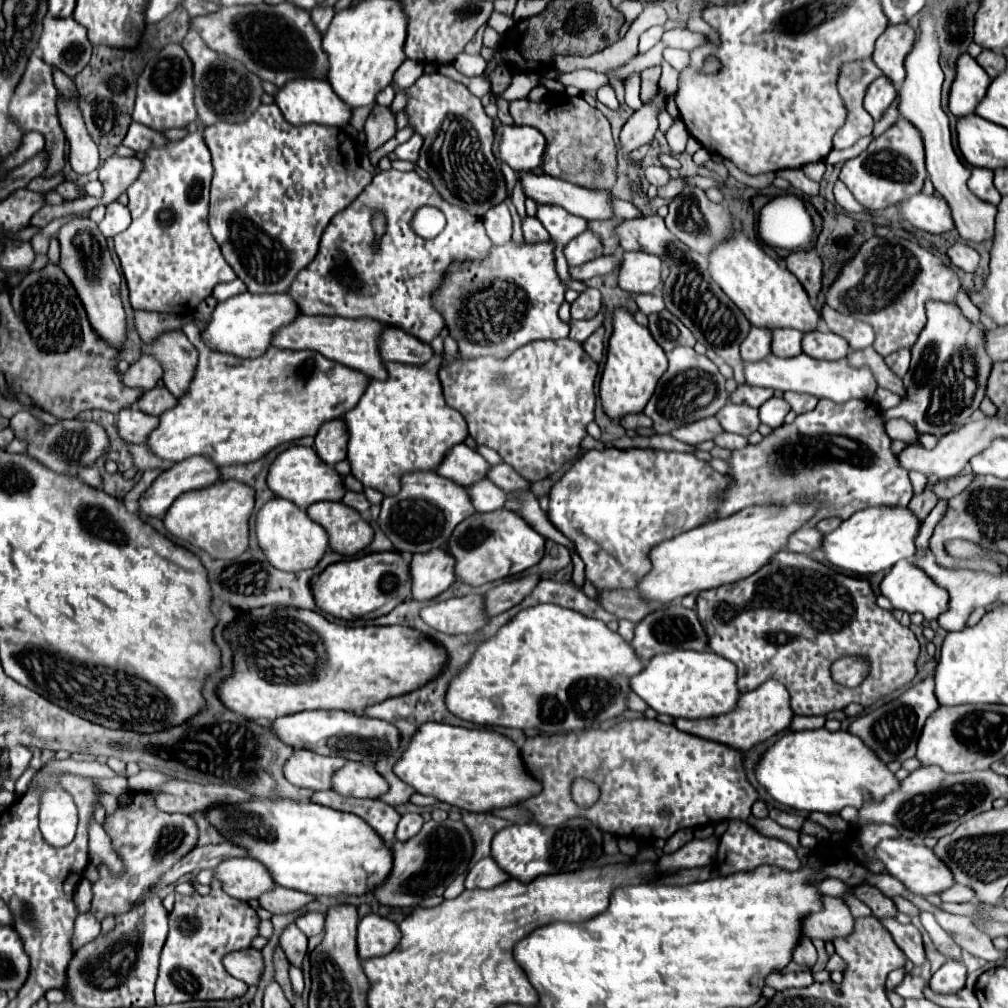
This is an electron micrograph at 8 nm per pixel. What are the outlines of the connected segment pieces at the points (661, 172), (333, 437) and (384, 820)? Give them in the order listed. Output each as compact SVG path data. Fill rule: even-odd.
M650 166L650 168L646 168L644 176L646 176L646 180L648 180L650 184L654 184L654 186L664 186L664 184L670 182L670 174L668 174L668 170L662 168L662 166Z
M338 418L324 422L324 426L320 426L316 434L314 448L326 464L344 460L348 450L348 430L344 430L344 422L340 422Z
M324 790L324 792L314 792L310 800L322 806L342 810L342 812L352 812L364 818L384 838L386 844L392 842L394 830L402 818L394 806L382 802L380 798L374 798L374 800L372 798L348 798L348 796L336 794L334 790Z

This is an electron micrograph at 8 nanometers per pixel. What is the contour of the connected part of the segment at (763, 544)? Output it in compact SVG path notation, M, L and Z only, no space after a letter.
M798 502L792 506L752 506L740 510L740 514L732 514L732 518L720 518L692 528L650 552L652 570L638 582L638 592L646 600L666 604L688 594L738 582L768 564L772 554L784 550L788 536L800 530L812 514L816 514L816 506L800 506Z

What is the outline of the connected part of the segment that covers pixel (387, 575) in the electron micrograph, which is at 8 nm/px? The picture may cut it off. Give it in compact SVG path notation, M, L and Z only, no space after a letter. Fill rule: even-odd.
M374 552L362 558L342 560L330 564L316 582L312 582L312 596L316 606L332 614L340 620L354 620L354 618L368 618L378 610L378 616L388 614L400 602L410 598L410 568L408 562L402 558L400 552Z

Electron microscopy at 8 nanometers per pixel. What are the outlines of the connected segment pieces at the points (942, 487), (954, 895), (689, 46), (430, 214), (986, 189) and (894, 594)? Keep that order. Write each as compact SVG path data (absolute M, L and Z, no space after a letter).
M972 472L970 474L960 474L960 476L956 476L956 478L950 478L950 480L944 480L944 482L938 482L936 486L934 486L934 492L938 494L938 498L952 498L952 496L956 496L956 494L960 494L968 484L970 484L970 480L972 480Z
M954 886L952 890L948 890L948 892L944 892L942 894L942 900L944 902L968 902L968 900L972 900L976 894L970 890L970 888L966 888L966 886Z
M688 28L668 30L662 40L664 40L668 46L672 46L672 48L684 48L684 50L694 50L696 46L706 44L706 36L704 36L704 34L692 32L692 30L688 30Z
M424 206L416 212L414 220L412 220L412 228L418 236L422 238L432 238L438 236L444 230L444 214L436 208Z
M972 168L972 176L968 180L968 188L984 202L990 204L998 204L1000 202L1000 192L996 190L996 186L992 184L992 170L984 170L984 168Z
M900 560L892 566L892 570L884 576L880 590L894 608L908 614L920 612L928 622L948 610L948 592L910 560Z

